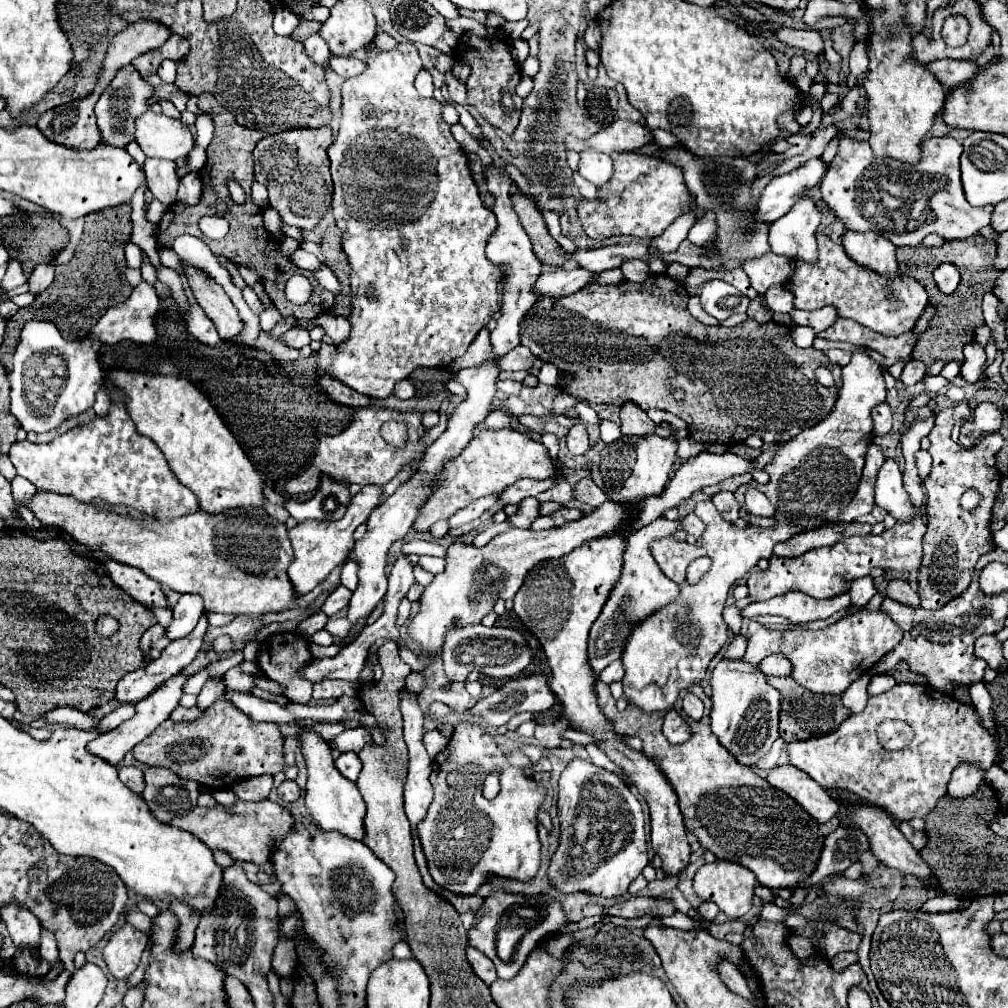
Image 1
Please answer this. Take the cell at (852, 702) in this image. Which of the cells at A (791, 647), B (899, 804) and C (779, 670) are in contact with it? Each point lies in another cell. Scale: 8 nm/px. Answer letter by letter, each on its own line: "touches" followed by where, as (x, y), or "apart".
A: touches (851, 682)
B: touches (863, 709)
C: apart

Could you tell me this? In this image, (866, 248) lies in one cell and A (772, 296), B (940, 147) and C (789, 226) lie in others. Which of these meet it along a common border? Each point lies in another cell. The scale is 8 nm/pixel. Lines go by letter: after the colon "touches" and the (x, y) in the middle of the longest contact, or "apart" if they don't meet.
A: apart
B: touches (875, 234)
C: apart

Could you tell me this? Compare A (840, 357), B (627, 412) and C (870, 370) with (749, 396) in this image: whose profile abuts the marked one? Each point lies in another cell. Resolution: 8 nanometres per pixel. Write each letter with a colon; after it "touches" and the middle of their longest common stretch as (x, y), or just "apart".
A: touches (830, 362)
B: touches (635, 402)
C: touches (826, 416)

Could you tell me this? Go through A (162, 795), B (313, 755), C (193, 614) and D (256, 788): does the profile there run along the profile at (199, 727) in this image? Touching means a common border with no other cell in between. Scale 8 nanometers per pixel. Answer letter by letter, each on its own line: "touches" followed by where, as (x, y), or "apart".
A: touches (175, 773)
B: apart
C: apart
D: touches (250, 778)

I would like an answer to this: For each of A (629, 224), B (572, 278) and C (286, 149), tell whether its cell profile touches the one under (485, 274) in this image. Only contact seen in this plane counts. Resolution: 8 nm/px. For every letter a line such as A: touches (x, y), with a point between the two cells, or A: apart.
A: apart
B: apart
C: touches (330, 174)

